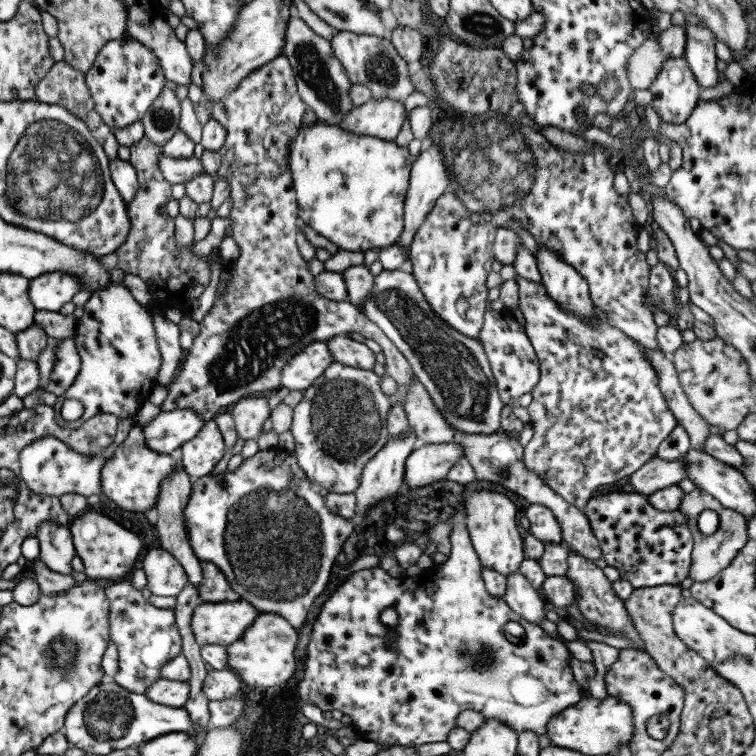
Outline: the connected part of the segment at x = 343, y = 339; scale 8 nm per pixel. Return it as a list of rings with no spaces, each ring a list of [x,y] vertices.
[[[344,334],[329,337],[324,343],[329,349],[332,362],[363,370],[373,368],[374,354],[364,343],[359,343]]]

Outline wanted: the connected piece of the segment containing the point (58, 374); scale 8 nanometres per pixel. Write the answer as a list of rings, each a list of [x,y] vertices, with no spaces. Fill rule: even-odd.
[[[71,338],[58,341],[54,358],[48,381],[43,389],[59,398],[79,372],[80,358]]]

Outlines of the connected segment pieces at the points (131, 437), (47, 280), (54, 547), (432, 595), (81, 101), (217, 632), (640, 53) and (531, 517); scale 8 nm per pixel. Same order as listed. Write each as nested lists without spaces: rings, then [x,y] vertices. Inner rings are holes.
[[[138,424],[131,428],[121,444],[115,447],[113,456],[101,465],[99,474],[101,492],[120,509],[151,514],[157,504],[161,480],[165,480],[175,470],[175,464],[177,460],[174,454],[158,454],[147,448],[143,443],[141,426]]]
[[[49,271],[29,281],[28,295],[35,310],[58,312],[79,290],[82,290],[82,286],[75,275]]]
[[[51,520],[41,522],[34,537],[39,546],[38,557],[53,572],[69,575],[73,569],[70,560],[75,556],[70,531],[66,525]]]
[[[457,524],[453,526],[449,535],[450,553],[447,559],[437,565],[431,572],[421,573],[418,577],[400,576],[391,578],[385,570],[379,567],[370,567],[367,569],[357,570],[349,574],[341,586],[339,586],[330,598],[320,606],[318,616],[308,632],[308,643],[306,647],[306,658],[304,662],[303,676],[297,685],[298,695],[301,702],[310,702],[320,708],[322,711],[339,710],[345,716],[351,718],[351,726],[357,732],[358,737],[363,740],[380,744],[383,748],[389,746],[409,746],[427,744],[430,742],[441,742],[447,738],[447,733],[456,728],[455,717],[462,710],[474,710],[481,713],[483,718],[493,718],[501,724],[507,724],[511,730],[519,734],[521,731],[531,731],[537,735],[540,748],[553,745],[550,744],[546,732],[547,722],[553,718],[554,714],[561,712],[568,706],[573,706],[579,702],[583,692],[573,680],[569,659],[572,654],[569,653],[565,641],[557,640],[542,631],[539,625],[527,622],[523,617],[509,609],[502,599],[490,596],[485,591],[483,581],[481,581],[480,568],[482,567],[474,548],[471,546],[470,538],[467,534],[465,525]],[[393,608],[397,612],[397,623],[390,627],[383,625],[379,620],[381,610]],[[508,620],[517,621],[524,628],[523,644],[509,643],[503,637],[502,626]],[[391,642],[391,648],[385,648],[385,644]]]
[[[62,60],[54,62],[53,66],[47,71],[47,74],[43,78],[40,78],[39,82],[35,85],[33,98],[38,102],[63,106],[64,110],[69,111],[75,118],[85,123],[91,136],[102,146],[109,160],[117,157],[116,150],[118,144],[114,137],[113,128],[101,121],[101,118],[95,112],[92,96],[84,81],[84,73],[71,68],[71,66]]]
[[[245,600],[200,602],[191,615],[191,634],[200,647],[228,645],[242,637],[257,613],[259,610]]]
[[[655,39],[643,42],[635,52],[631,52],[626,64],[629,86],[637,90],[647,89],[667,57],[668,54],[661,50]]]
[[[531,504],[525,508],[525,518],[529,521],[529,529],[537,540],[559,543],[562,540],[561,527],[555,521],[551,510],[539,504]]]

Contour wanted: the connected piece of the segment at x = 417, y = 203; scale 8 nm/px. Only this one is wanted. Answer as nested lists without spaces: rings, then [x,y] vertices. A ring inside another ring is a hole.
[[[437,140],[426,141],[422,151],[416,156],[412,162],[408,187],[403,201],[403,228],[396,242],[399,247],[403,249],[409,249],[414,234],[418,231],[418,226],[426,217],[426,212],[431,210],[431,207],[435,204],[439,195],[446,192],[448,188],[448,176],[442,163],[442,152],[440,152],[440,144]]]

